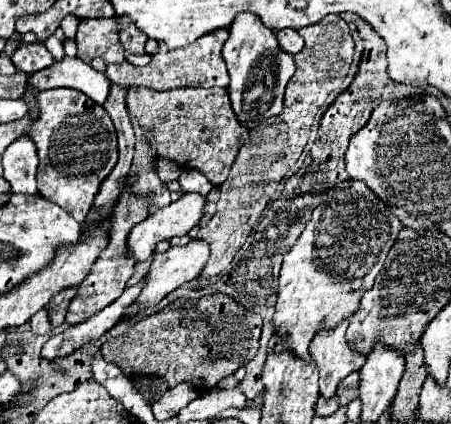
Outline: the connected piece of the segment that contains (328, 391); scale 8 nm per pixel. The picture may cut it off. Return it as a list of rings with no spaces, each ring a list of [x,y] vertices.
[[[349,319],[341,321],[339,327],[333,331],[319,331],[319,337],[311,343],[311,359],[315,361],[319,369],[319,393],[325,399],[335,397],[337,385],[341,379],[345,379],[349,373],[359,371],[365,363],[365,357],[355,353],[345,339]]]

